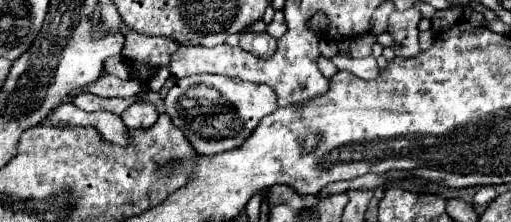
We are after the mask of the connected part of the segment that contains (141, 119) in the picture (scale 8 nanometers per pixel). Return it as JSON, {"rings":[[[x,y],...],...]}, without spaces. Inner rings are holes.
{"rings":[[[135,102],[131,104],[123,114],[123,124],[129,128],[129,130],[147,130],[155,124],[157,120],[157,110],[151,106],[151,104],[143,104],[143,102]]]}

